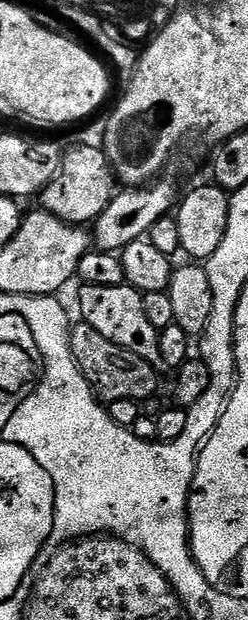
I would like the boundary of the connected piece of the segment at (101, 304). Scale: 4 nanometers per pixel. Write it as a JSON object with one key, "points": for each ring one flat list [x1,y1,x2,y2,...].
{"points":[[129,284,110,287,83,285,81,289,82,291,78,294,78,310,82,313,79,314,81,321,96,328,96,332,100,332,104,340,112,340,112,344,128,352,136,352,136,356,149,362,155,364,162,362,162,353,158,343,160,332,152,328,148,315,144,312,142,291,135,290]]}

